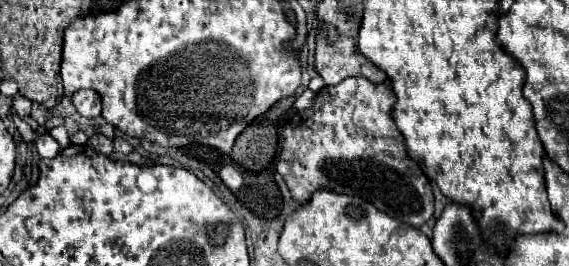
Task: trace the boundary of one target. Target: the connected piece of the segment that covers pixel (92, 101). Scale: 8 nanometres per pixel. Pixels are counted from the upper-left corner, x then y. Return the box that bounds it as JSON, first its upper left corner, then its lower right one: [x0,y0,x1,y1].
[71,90,101,118]

